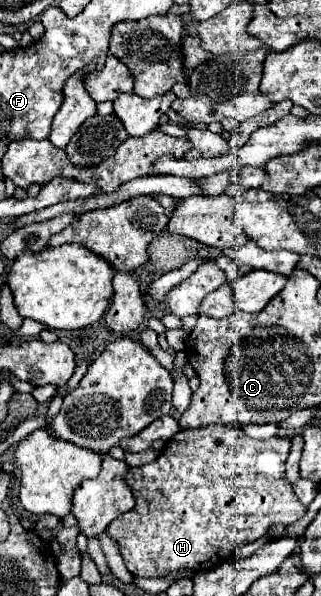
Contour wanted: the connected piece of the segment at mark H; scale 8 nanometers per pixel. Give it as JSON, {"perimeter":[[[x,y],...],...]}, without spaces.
{"perimeter":[[[205,425],[205,427],[197,427],[197,429],[183,429],[179,431],[171,441],[167,441],[165,449],[161,451],[161,455],[147,465],[141,467],[131,467],[125,473],[125,483],[131,487],[133,497],[135,497],[135,507],[127,513],[123,513],[123,517],[117,517],[117,521],[113,521],[107,529],[107,533],[115,539],[119,553],[127,565],[127,569],[135,575],[135,577],[159,577],[165,573],[173,573],[179,569],[189,569],[189,571],[209,571],[215,569],[217,565],[221,565],[223,561],[231,559],[231,553],[237,553],[241,547],[245,547],[247,543],[263,537],[269,529],[269,525],[275,523],[283,523],[283,525],[291,525],[293,521],[297,521],[299,517],[305,515],[305,507],[299,503],[297,495],[293,493],[293,487],[285,481],[285,462],[291,449],[291,439],[289,437],[271,437],[271,439],[251,439],[247,437],[239,427],[235,425]]]}

